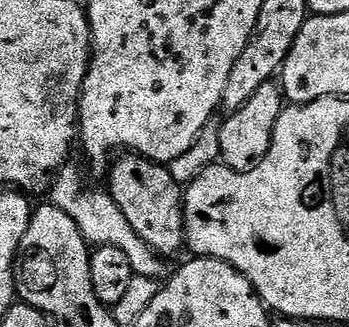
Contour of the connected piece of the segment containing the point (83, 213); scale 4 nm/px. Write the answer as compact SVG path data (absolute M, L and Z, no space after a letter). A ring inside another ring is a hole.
M68 162L60 168L49 189L49 200L56 208L69 214L73 222L77 222L77 230L87 239L88 245L95 248L117 246L117 250L125 250L125 258L129 258L129 266L136 277L144 276L147 280L162 281L168 275L168 261L158 256L145 242L145 238L141 238L141 234L137 234L137 230L129 226L125 214L121 214L121 206L113 202L110 191L94 192L87 188L82 170L74 162Z

